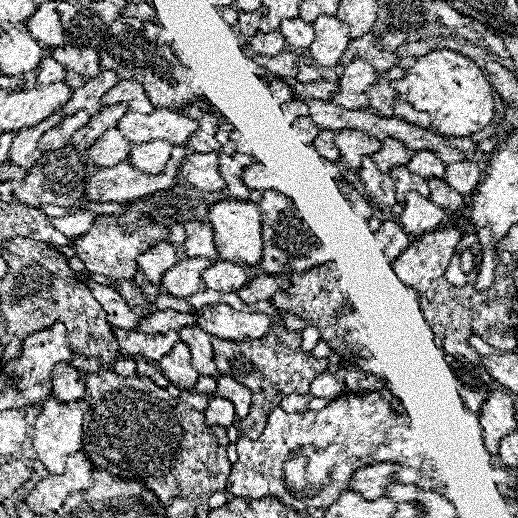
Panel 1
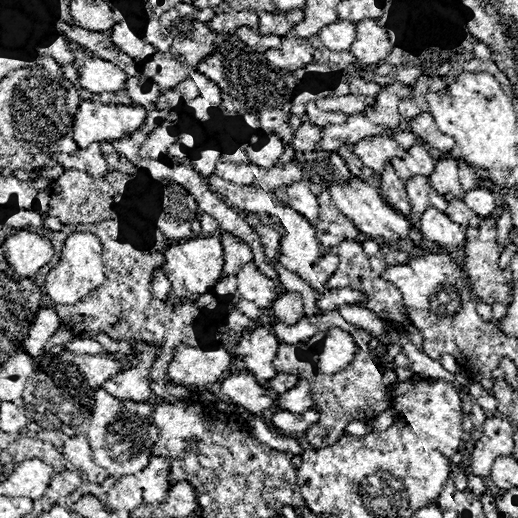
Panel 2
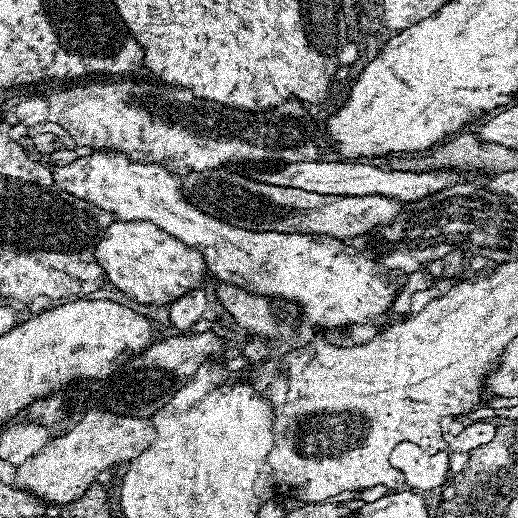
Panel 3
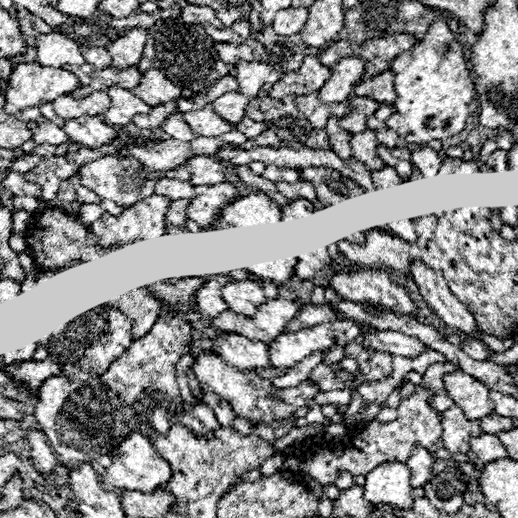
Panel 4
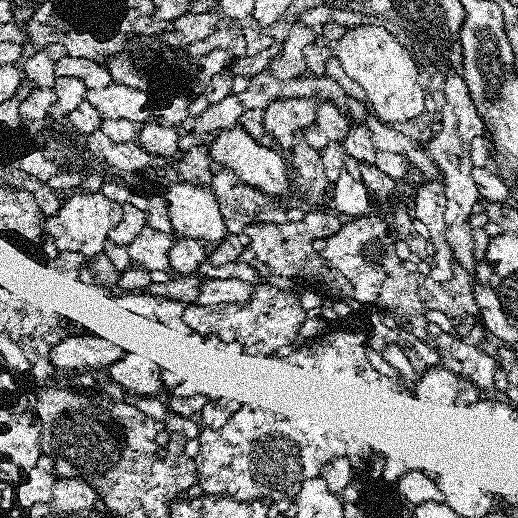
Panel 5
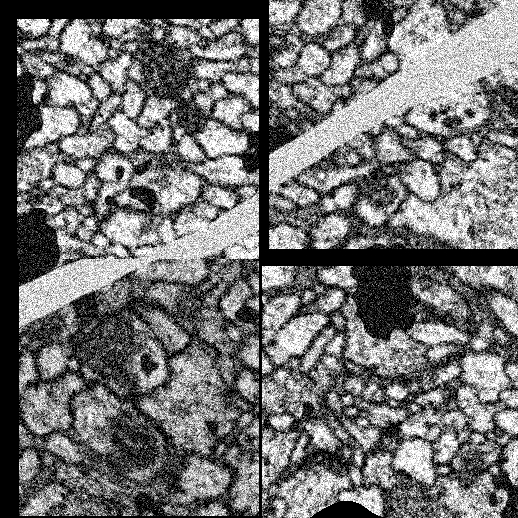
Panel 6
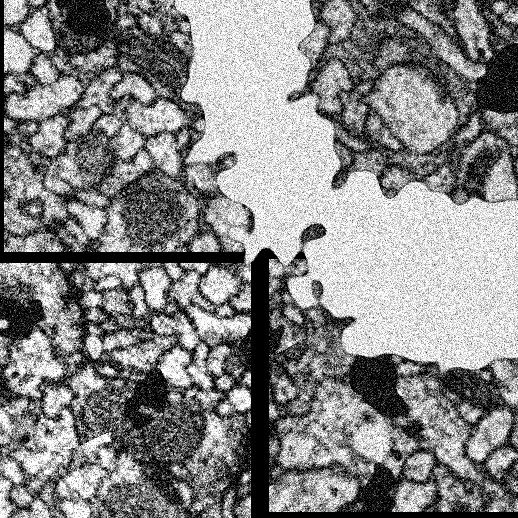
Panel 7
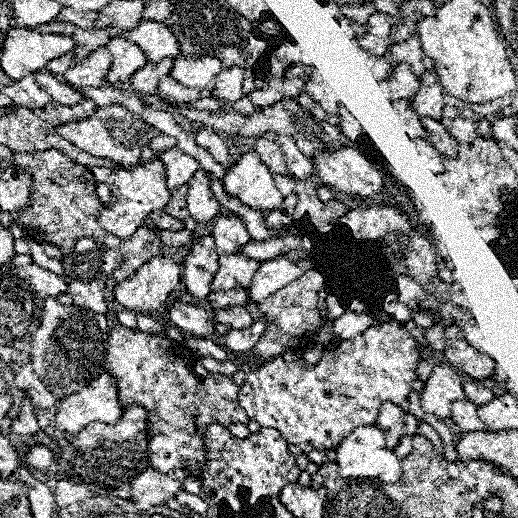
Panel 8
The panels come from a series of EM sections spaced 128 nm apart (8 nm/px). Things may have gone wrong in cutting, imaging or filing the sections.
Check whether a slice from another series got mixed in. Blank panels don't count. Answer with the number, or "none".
3

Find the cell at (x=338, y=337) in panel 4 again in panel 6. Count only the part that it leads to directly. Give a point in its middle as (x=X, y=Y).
(x=296, y=336)

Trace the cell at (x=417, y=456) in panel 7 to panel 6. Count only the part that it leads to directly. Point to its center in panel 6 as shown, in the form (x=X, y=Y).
(x=445, y=448)

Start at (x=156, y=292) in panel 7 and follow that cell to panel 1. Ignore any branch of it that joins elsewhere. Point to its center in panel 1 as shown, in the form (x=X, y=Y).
(x=152, y=265)

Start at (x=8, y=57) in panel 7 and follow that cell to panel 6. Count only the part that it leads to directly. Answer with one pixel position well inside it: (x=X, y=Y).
(x=65, y=90)

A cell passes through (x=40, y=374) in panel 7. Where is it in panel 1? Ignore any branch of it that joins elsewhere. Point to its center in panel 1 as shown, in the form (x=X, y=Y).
(x=25, y=380)

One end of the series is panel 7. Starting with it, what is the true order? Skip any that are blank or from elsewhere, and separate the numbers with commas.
7, 1, 5, 2, 8, 4, 6

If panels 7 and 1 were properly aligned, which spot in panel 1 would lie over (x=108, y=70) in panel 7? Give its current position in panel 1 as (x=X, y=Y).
(x=106, y=75)

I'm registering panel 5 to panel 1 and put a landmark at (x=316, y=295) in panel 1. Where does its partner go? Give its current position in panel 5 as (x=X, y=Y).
(x=278, y=257)

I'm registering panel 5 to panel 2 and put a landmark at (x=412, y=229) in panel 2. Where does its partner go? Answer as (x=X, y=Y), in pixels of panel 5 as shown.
(x=327, y=194)

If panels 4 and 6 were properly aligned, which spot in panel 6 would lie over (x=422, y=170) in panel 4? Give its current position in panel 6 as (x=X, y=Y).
(x=456, y=158)

